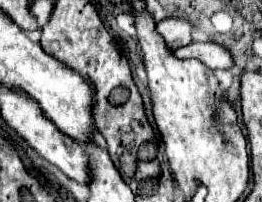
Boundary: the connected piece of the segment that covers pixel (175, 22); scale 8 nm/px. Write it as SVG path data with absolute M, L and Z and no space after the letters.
M170 17L170 19L162 19L156 23L156 31L164 37L166 45L170 49L178 49L184 47L192 41L192 25L184 19L178 17Z

